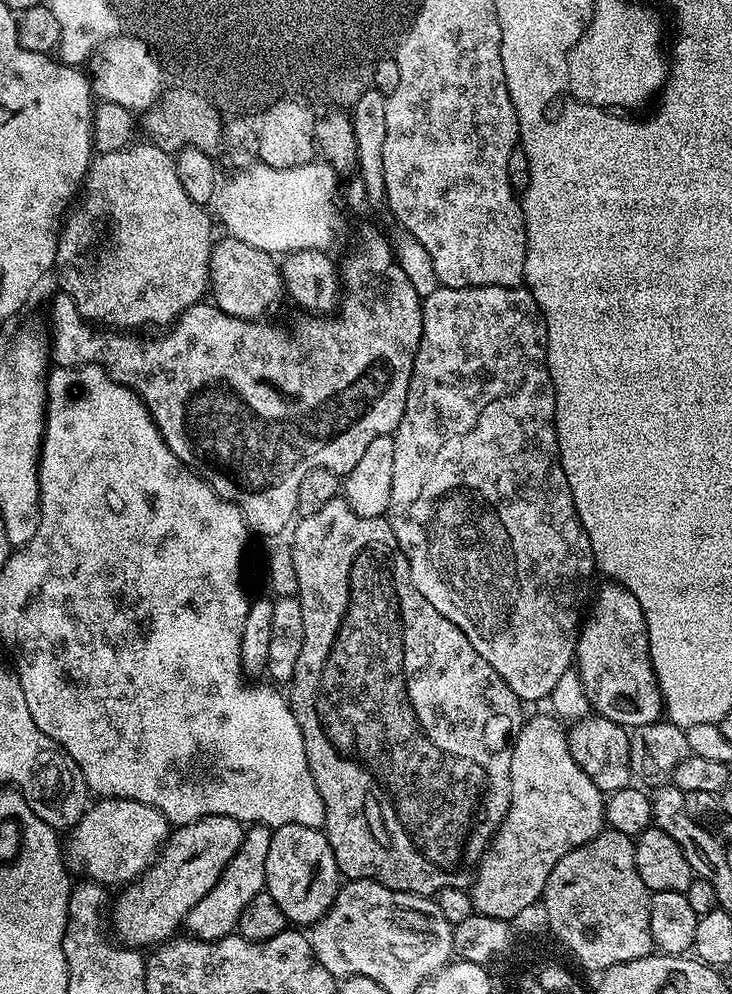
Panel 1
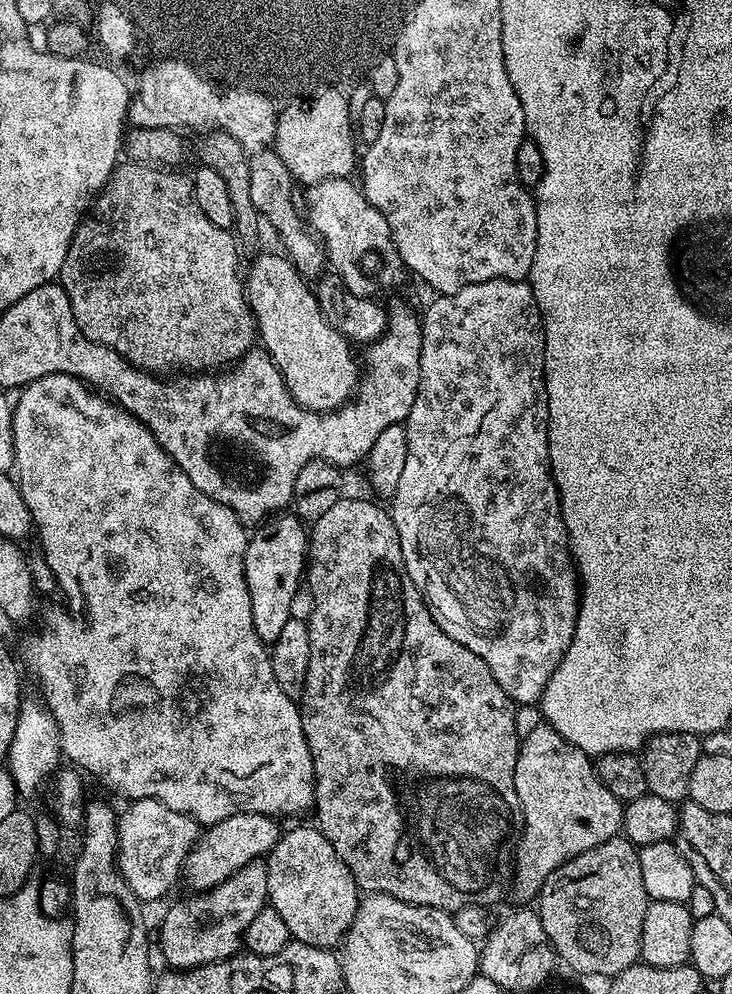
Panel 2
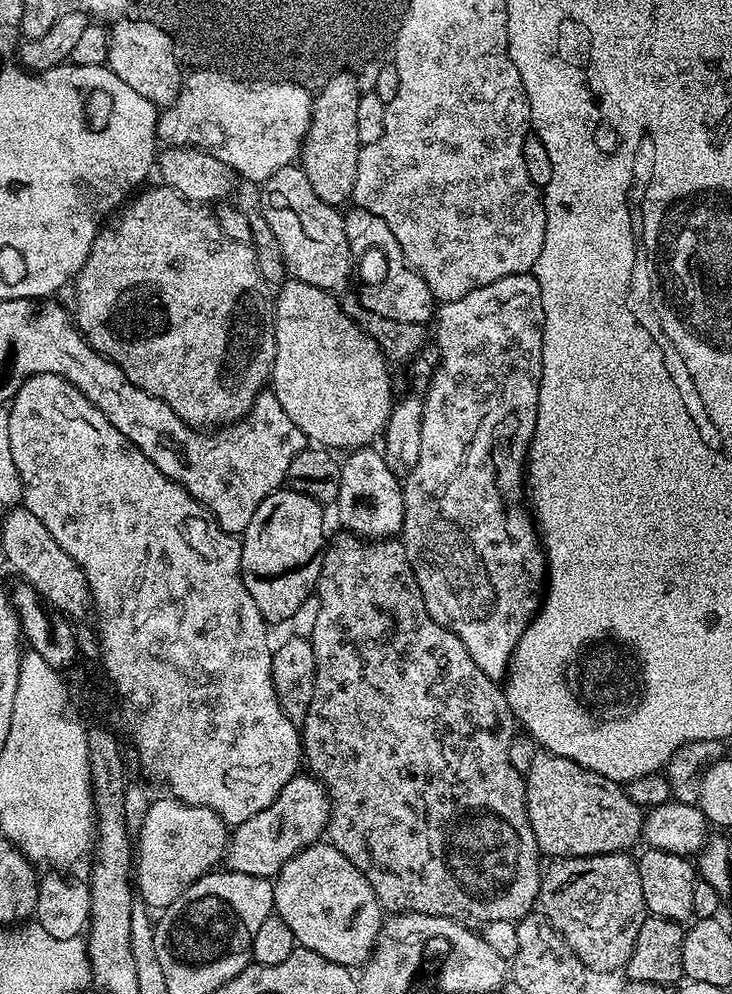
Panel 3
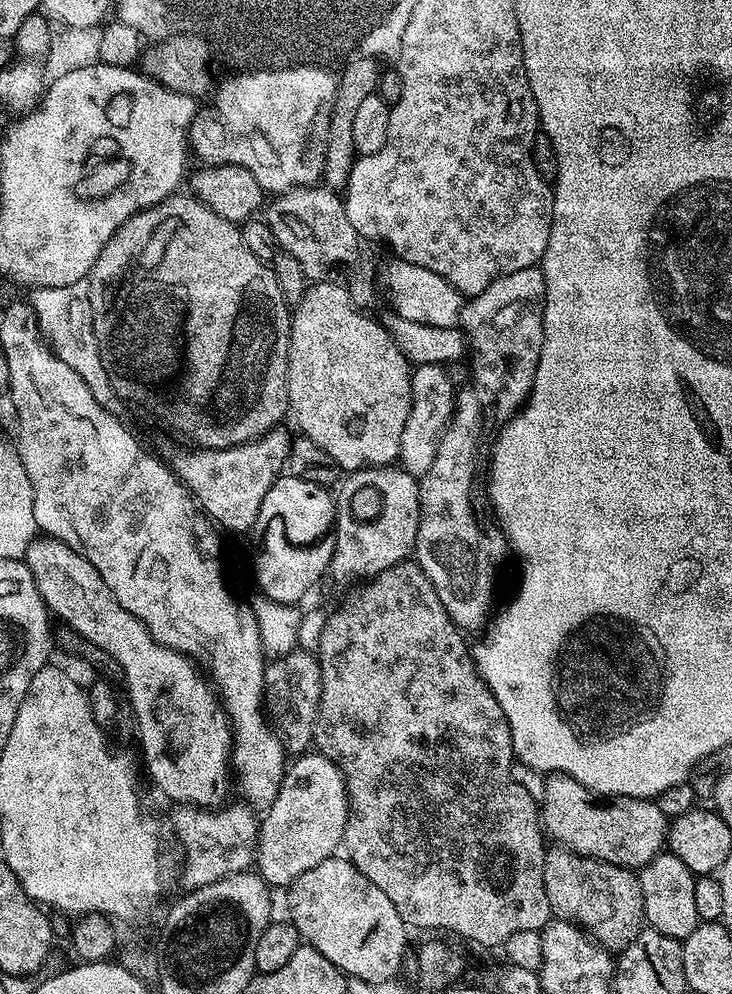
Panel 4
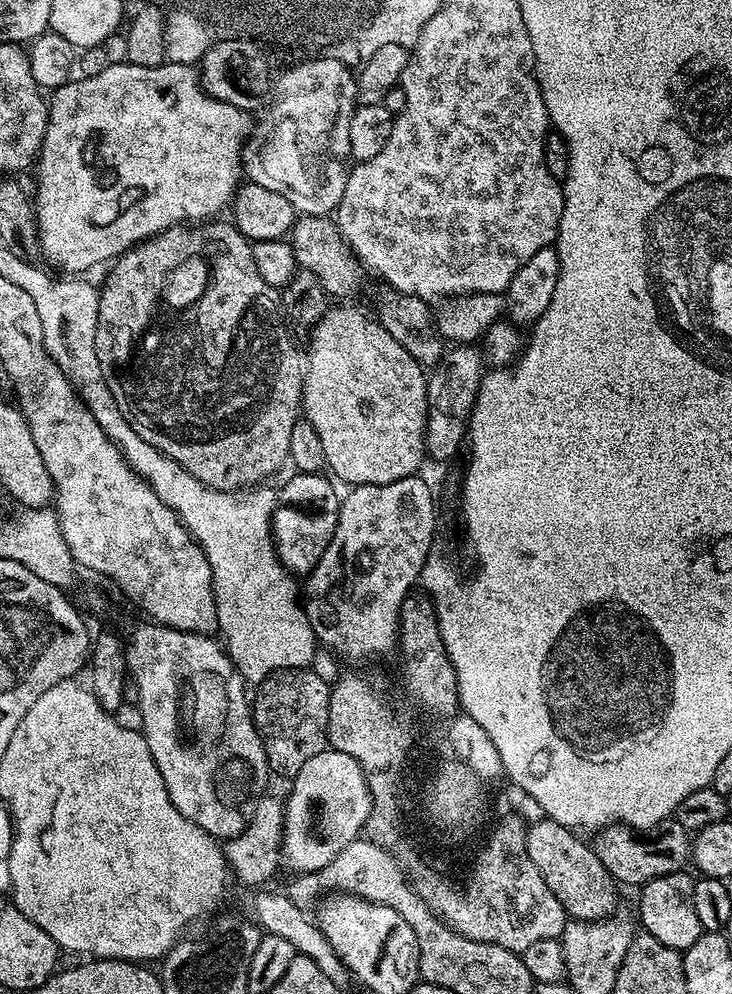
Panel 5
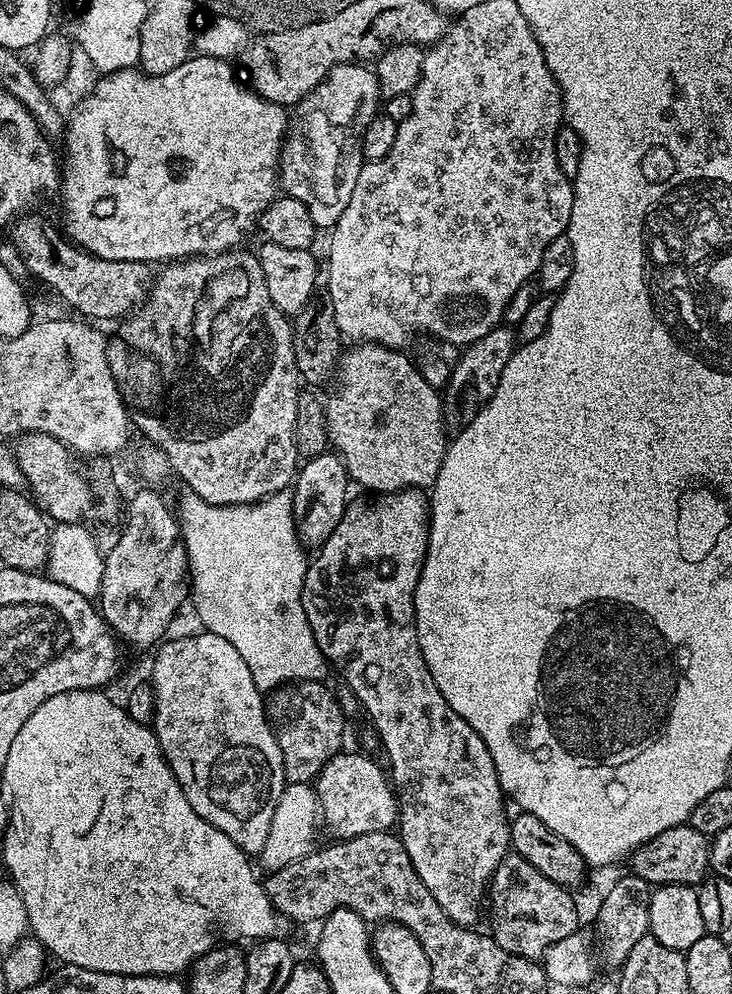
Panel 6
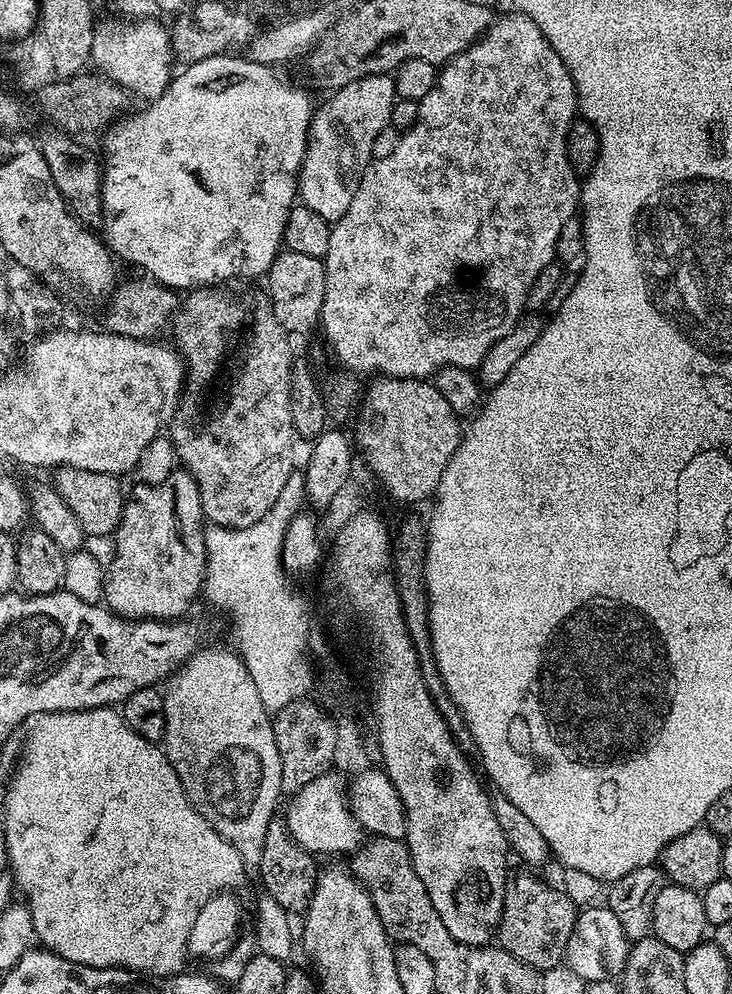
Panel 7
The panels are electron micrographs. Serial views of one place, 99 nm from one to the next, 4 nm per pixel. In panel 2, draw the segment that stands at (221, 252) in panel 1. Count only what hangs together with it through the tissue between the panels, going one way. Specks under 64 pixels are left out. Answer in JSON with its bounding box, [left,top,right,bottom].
[246,255,358,412]

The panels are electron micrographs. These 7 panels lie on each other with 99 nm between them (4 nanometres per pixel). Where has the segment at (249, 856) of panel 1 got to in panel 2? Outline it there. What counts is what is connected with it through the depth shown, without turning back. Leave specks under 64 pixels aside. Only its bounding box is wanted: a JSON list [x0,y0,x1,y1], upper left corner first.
[160,859,268,970]

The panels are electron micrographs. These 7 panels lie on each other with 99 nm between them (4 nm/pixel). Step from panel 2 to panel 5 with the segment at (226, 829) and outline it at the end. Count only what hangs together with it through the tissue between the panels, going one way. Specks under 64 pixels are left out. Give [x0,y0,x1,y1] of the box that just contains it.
[280,750,372,874]

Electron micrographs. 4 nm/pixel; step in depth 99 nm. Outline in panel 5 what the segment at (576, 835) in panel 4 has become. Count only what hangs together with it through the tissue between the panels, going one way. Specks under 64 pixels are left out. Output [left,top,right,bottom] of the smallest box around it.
[591,818,693,886]

